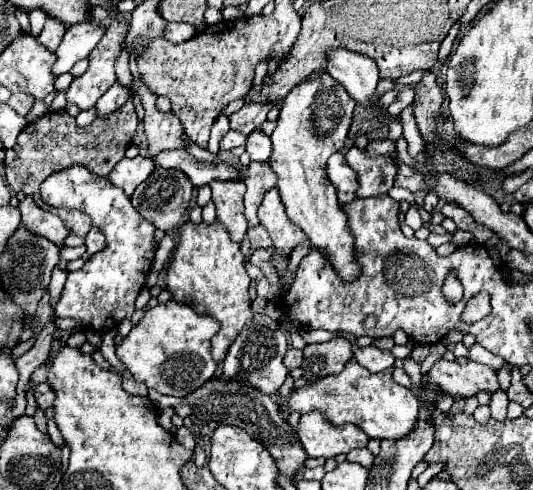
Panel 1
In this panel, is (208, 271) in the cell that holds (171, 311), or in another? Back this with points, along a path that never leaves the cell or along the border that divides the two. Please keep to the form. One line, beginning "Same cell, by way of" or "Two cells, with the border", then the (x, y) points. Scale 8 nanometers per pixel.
Two cells, with the border (173, 299), (175, 302), (182, 303), (189, 301), (196, 311), (217, 317), (217, 320), (220, 322), (220, 328), (211, 340), (211, 349)

